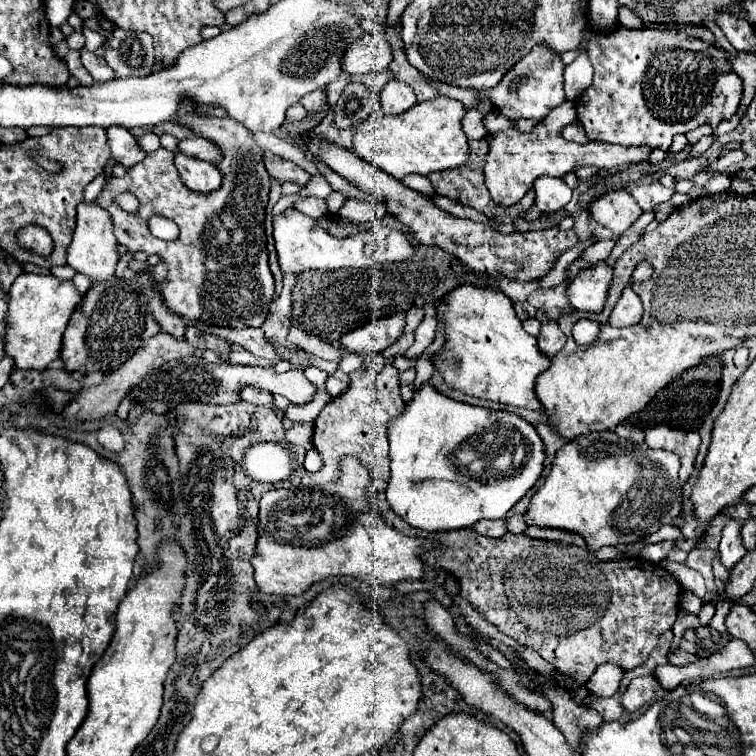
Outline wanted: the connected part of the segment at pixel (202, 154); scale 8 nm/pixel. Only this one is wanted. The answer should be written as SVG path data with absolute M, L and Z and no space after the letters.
M202 136L182 140L180 152L186 152L188 156L194 156L198 160L206 160L206 162L212 162L212 164L220 162L220 148L216 148L216 144L212 144L210 140L204 140Z

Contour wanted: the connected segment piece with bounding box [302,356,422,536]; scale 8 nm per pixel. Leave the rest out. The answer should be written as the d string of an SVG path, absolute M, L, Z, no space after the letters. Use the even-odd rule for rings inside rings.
M394 356L384 364L384 370L380 374L366 372L366 370L354 370L348 374L348 390L336 398L332 398L318 414L314 420L314 448L324 460L320 472L306 474L302 478L302 484L326 484L328 480L334 478L336 472L336 462L344 454L358 456L372 472L374 484L372 484L372 494L370 500L374 508L386 518L386 522L396 524L398 530L406 532L408 536L420 536L422 530L412 528L406 522L400 522L396 512L392 512L390 504L386 502L386 486L390 478L390 458L388 458L388 438L386 438L386 422L390 416L396 416L396 408L404 406L404 400L400 398L400 388L398 388L398 368L394 366Z

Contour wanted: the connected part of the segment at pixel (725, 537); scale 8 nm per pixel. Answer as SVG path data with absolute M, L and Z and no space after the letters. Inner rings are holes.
M730 520L726 522L724 530L722 530L722 540L720 540L720 562L726 570L732 570L740 558L744 558L746 550L744 550L744 542L740 536L744 522L742 520Z

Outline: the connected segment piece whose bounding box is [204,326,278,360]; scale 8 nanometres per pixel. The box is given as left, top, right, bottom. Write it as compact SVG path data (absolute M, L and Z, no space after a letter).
M204 326L204 330L208 330L210 334L216 334L220 338L226 338L228 342L240 344L242 348L246 348L254 356L268 358L268 360L278 360L278 356L274 354L272 346L264 340L262 328L242 328L242 330L238 330L238 328L212 328L212 326Z

